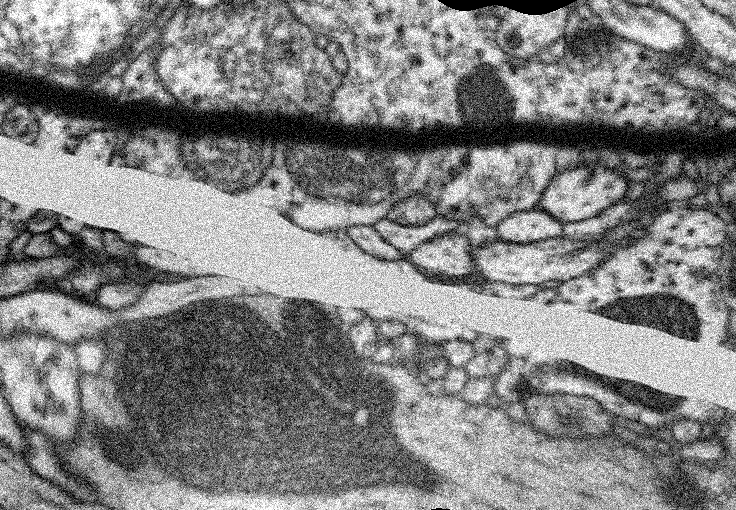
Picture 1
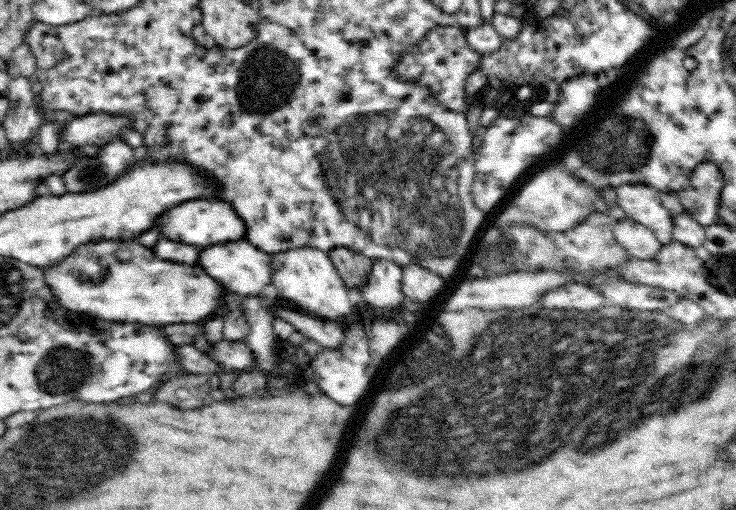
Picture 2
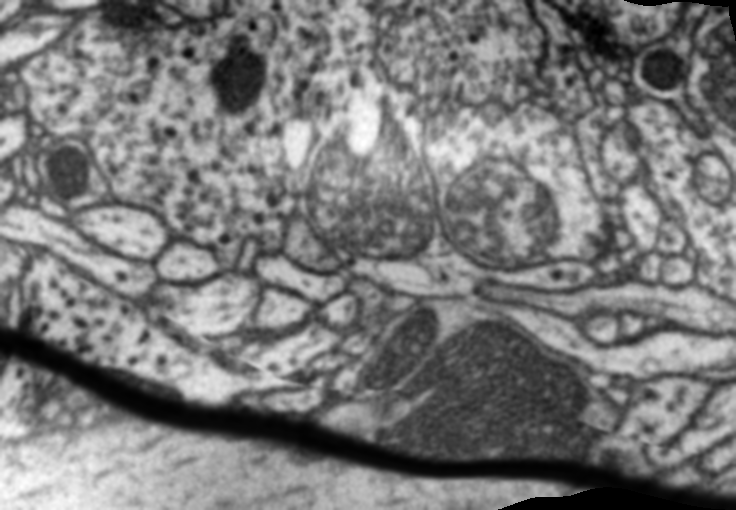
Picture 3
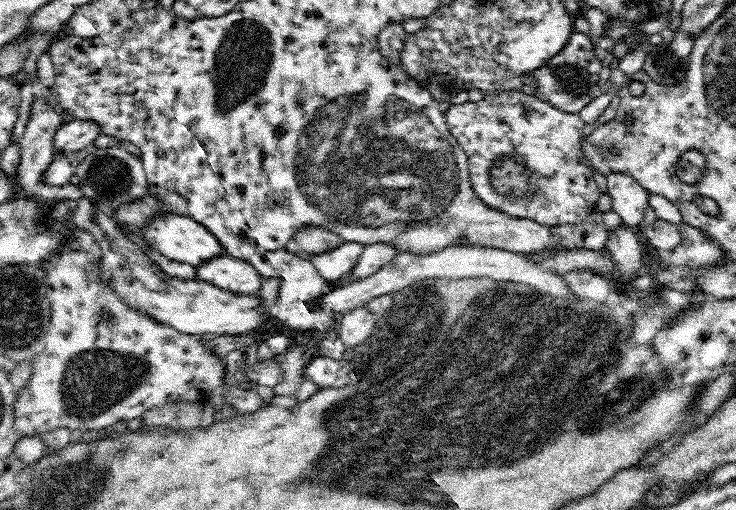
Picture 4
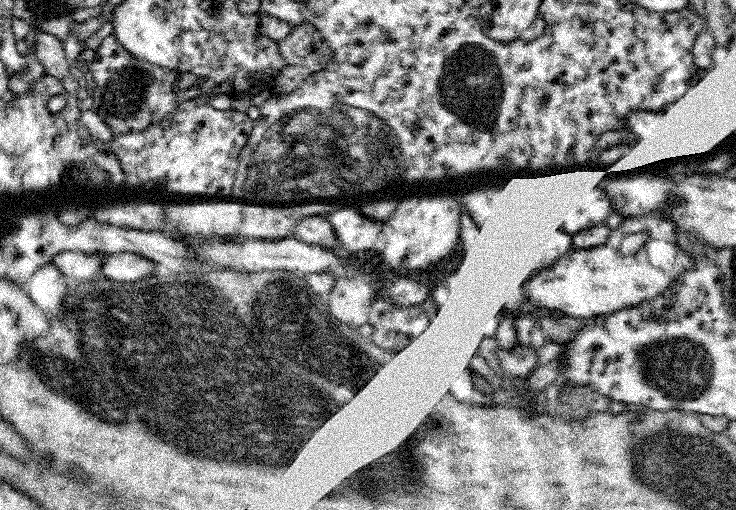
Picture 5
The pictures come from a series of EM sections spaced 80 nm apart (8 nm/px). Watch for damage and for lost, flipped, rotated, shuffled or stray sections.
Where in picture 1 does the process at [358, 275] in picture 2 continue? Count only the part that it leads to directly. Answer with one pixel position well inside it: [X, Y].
[414, 211]

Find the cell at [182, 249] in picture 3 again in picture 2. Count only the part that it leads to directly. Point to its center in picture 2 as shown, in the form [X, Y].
[246, 268]

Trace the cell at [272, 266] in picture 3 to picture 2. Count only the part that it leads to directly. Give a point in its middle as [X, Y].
[387, 286]

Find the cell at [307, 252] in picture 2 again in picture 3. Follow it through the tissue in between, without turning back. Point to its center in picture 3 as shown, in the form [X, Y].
[282, 311]

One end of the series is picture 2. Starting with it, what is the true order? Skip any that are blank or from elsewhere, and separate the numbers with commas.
2, 5, 4, 1, 3

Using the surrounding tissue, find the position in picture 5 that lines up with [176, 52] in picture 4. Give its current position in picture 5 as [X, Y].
[544, 68]

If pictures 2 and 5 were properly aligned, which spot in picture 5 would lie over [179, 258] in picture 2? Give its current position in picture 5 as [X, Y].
[584, 247]

